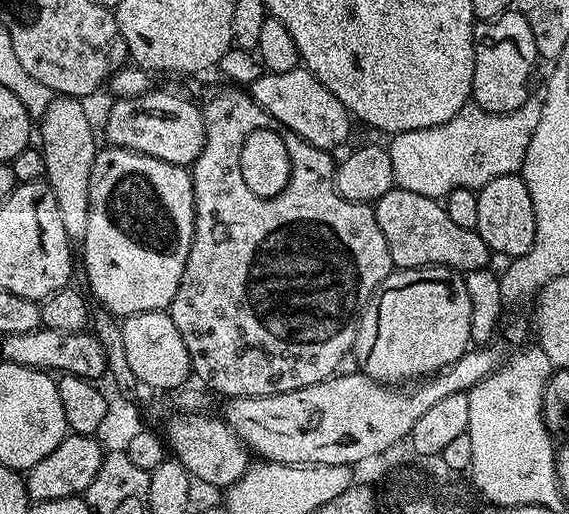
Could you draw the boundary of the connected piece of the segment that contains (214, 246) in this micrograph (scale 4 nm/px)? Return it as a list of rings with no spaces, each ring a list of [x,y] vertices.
[[[241,88],[232,89],[219,91],[203,106],[205,143],[203,152],[199,152],[191,167],[195,196],[195,232],[191,240],[191,252],[183,268],[183,280],[167,311],[171,320],[175,320],[175,328],[179,328],[179,336],[183,336],[183,344],[187,344],[195,378],[198,378],[207,389],[214,390],[217,394],[225,394],[226,399],[282,394],[307,388],[311,384],[319,384],[324,378],[334,377],[339,370],[337,365],[345,357],[347,359],[350,357],[362,310],[382,280],[395,269],[391,252],[387,248],[387,240],[383,236],[383,228],[379,228],[377,223],[376,209],[368,202],[348,202],[338,192],[333,179],[335,158],[330,151],[320,150],[307,144],[307,140],[303,140],[298,134],[286,133],[283,138],[283,153],[287,159],[287,181],[281,193],[273,198],[260,198],[255,196],[255,192],[251,192],[251,188],[247,188],[247,184],[243,184],[243,172],[239,172],[239,156],[243,152],[243,140],[247,140],[247,136],[256,130],[274,129],[275,123],[272,116],[254,100],[252,93]]]

